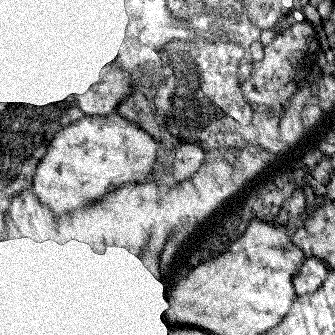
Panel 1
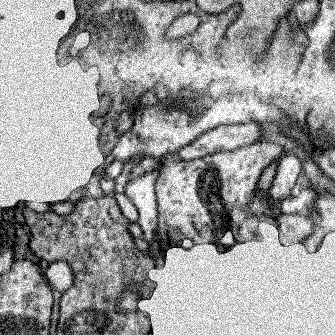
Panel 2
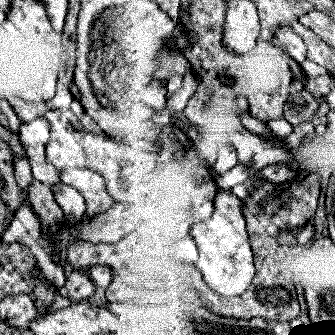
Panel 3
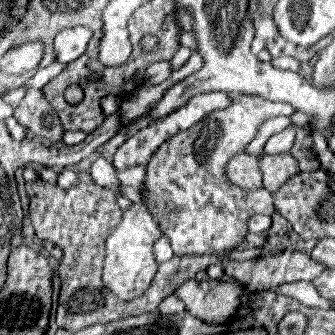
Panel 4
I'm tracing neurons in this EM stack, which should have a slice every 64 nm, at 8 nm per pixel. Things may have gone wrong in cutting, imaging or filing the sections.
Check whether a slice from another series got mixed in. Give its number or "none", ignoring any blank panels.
1

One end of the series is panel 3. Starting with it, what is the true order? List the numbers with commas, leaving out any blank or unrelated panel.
3, 4, 2

